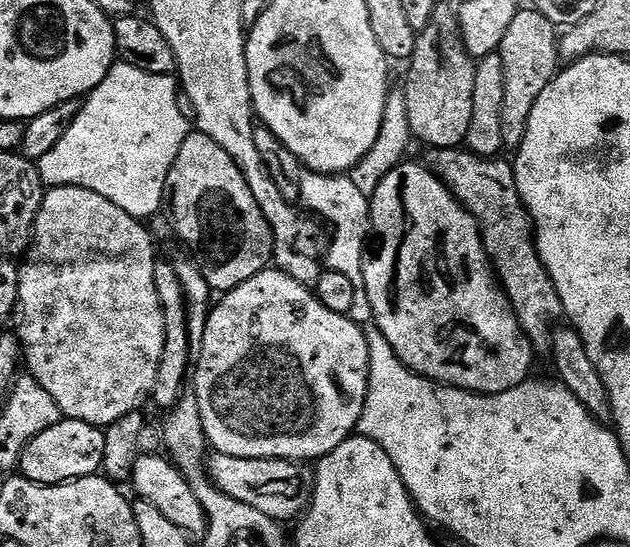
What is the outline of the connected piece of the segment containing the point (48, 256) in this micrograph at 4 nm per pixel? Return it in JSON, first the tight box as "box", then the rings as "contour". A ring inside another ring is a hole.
{"box":[16,185,164,427],"contour":[[[55,185],[47,188],[42,195],[40,211],[36,215],[34,235],[30,238],[30,248],[18,271],[18,304],[16,306],[16,336],[24,354],[24,365],[29,376],[38,381],[40,387],[52,395],[59,405],[63,418],[71,421],[83,421],[89,425],[105,427],[116,423],[124,415],[141,410],[142,404],[154,392],[156,371],[160,371],[160,359],[164,355],[164,311],[160,307],[160,295],[156,295],[156,267],[158,261],[154,257],[154,241],[145,229],[143,222],[137,217],[128,215],[128,211],[120,211],[116,203],[104,199],[104,195],[96,195],[96,191],[88,191],[75,185]]]}

